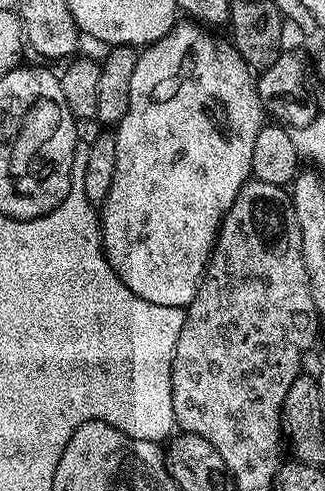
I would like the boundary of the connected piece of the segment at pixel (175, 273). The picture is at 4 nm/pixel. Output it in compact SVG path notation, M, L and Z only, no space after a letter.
M193 21L178 22L176 27L172 27L163 38L154 43L150 43L137 56L137 64L135 65L135 73L131 76L131 97L129 98L129 108L127 113L123 113L121 122L116 124L115 134L117 136L117 152L115 153L115 181L111 185L111 193L100 204L99 214L101 217L101 234L103 236L103 246L105 256L109 258L110 265L115 269L117 276L123 281L123 285L127 285L127 289L131 289L131 293L135 293L139 297L143 297L147 301L151 301L151 305L167 305L168 307L188 308L190 301L195 297L195 293L201 284L201 278L205 276L205 267L209 263L209 258L213 252L213 246L217 243L217 234L221 231L221 223L225 220L225 214L231 209L231 205L235 201L235 197L239 197L239 193L243 189L243 185L250 182L253 166L251 165L251 152L255 149L255 137L259 137L259 129L263 126L263 104L259 93L257 92L257 79L250 67L245 64L243 57L238 51L233 50L232 42L216 43L202 26Z

